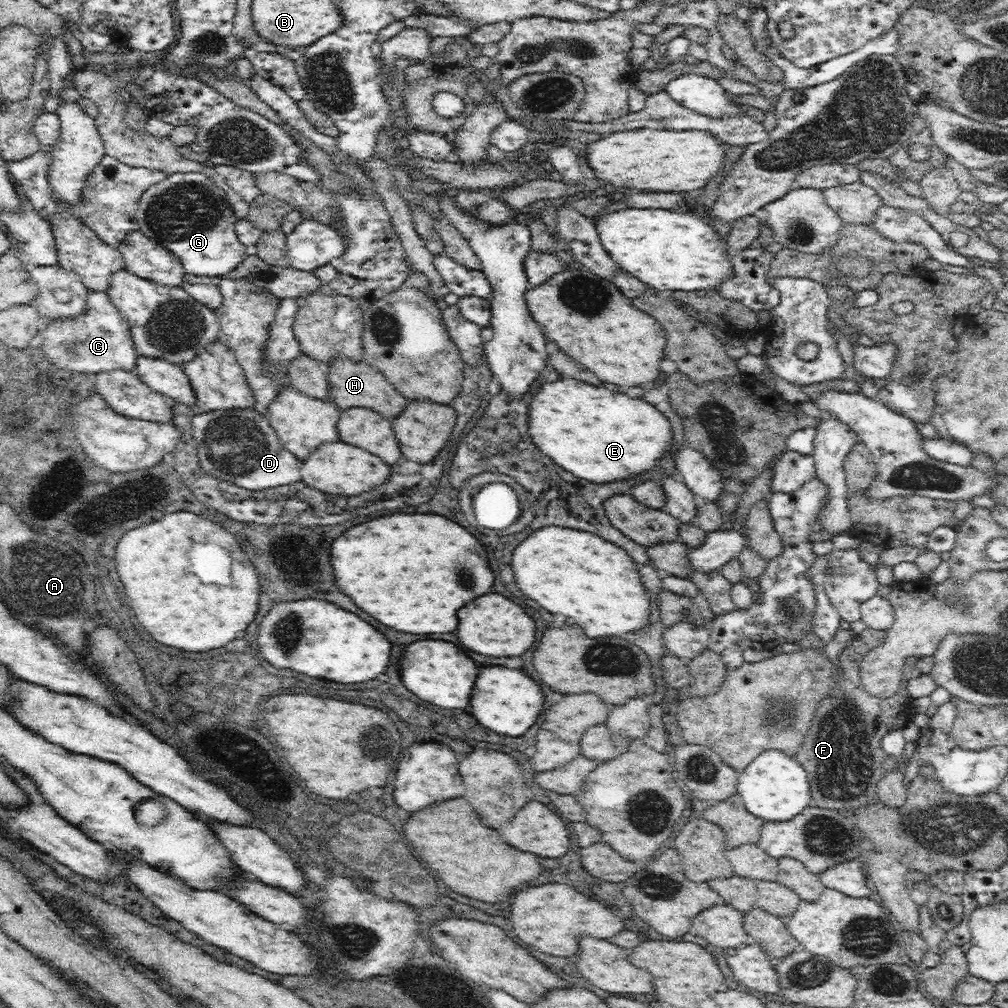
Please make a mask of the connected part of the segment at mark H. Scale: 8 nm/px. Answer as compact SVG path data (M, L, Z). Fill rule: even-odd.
M335 357L327 361L327 394L330 402L334 403L339 410L350 407L366 407L374 409L378 414L392 420L398 412L406 408L408 400L394 386L388 383L384 373L377 367L369 365L366 361L355 361L347 357Z

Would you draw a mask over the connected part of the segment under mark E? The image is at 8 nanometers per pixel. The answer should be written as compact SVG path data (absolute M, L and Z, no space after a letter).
M560 378L555 381L546 382L532 395L527 411L527 433L540 452L548 454L556 464L560 464L568 472L590 482L614 482L650 470L656 464L656 460L668 450L672 440L670 422L652 404L638 398L628 398L618 392L610 392L602 386L596 388L578 380Z

